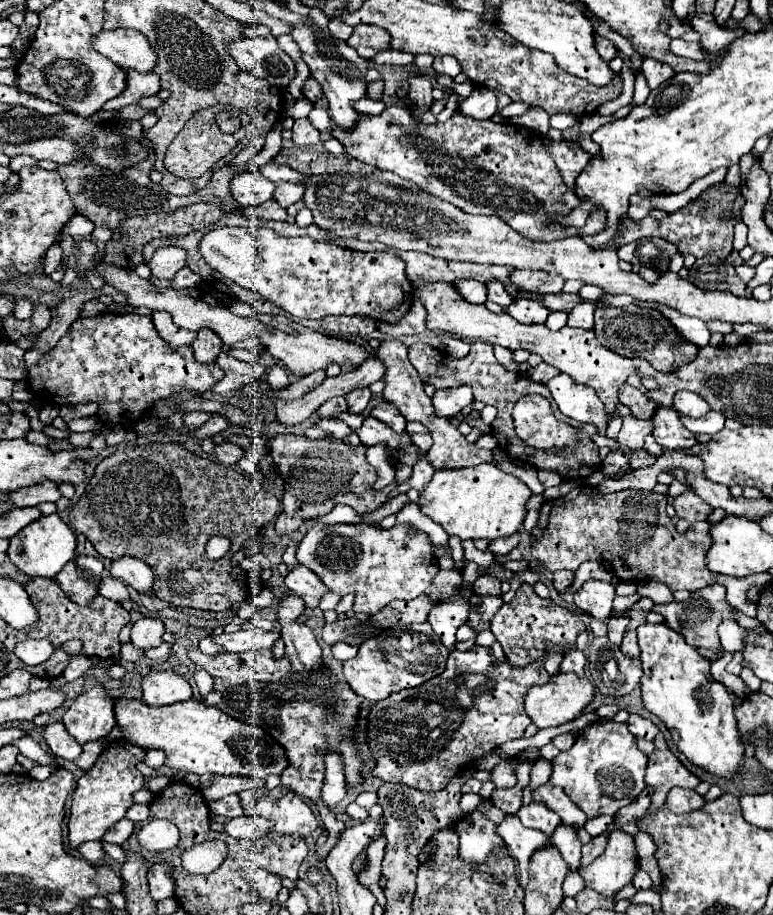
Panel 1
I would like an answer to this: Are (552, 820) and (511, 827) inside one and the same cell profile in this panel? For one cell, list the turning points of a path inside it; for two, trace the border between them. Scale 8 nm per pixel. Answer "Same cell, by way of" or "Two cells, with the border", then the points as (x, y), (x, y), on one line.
Two cells, with the border (516, 815), (518, 816), (518, 819), (521, 821), (521, 824), (525, 826), (525, 828), (532, 828), (544, 832), (548, 837), (550, 837)

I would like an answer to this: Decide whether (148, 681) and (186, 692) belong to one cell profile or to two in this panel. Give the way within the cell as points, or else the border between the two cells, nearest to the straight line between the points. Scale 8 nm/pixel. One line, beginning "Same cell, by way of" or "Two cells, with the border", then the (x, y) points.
Same cell, by way of (173, 684)

